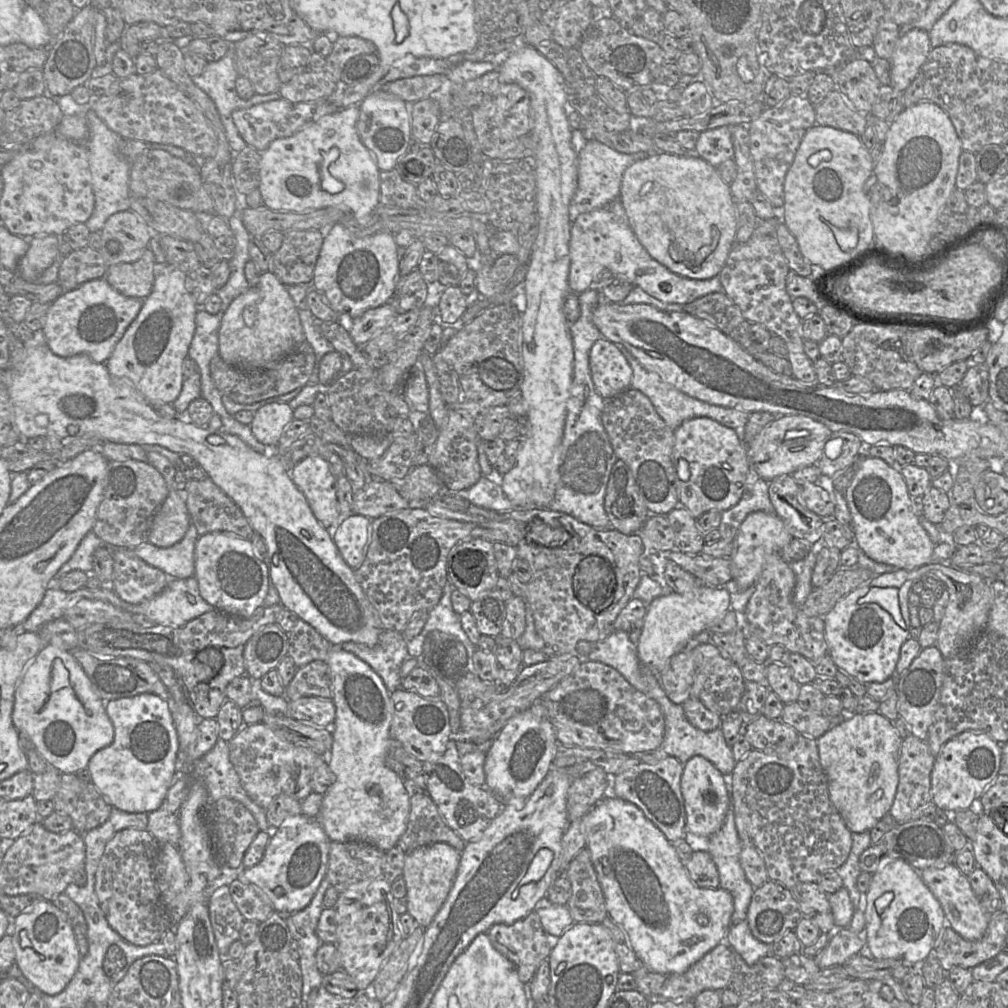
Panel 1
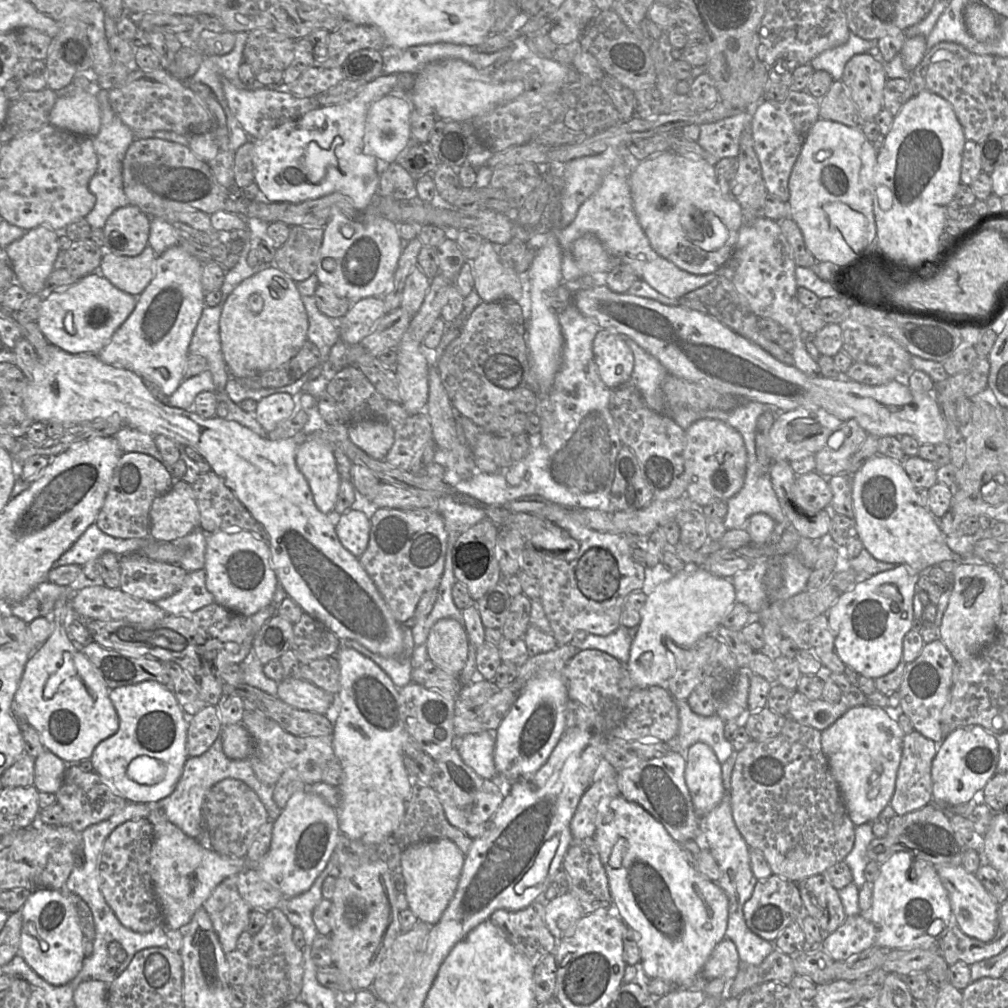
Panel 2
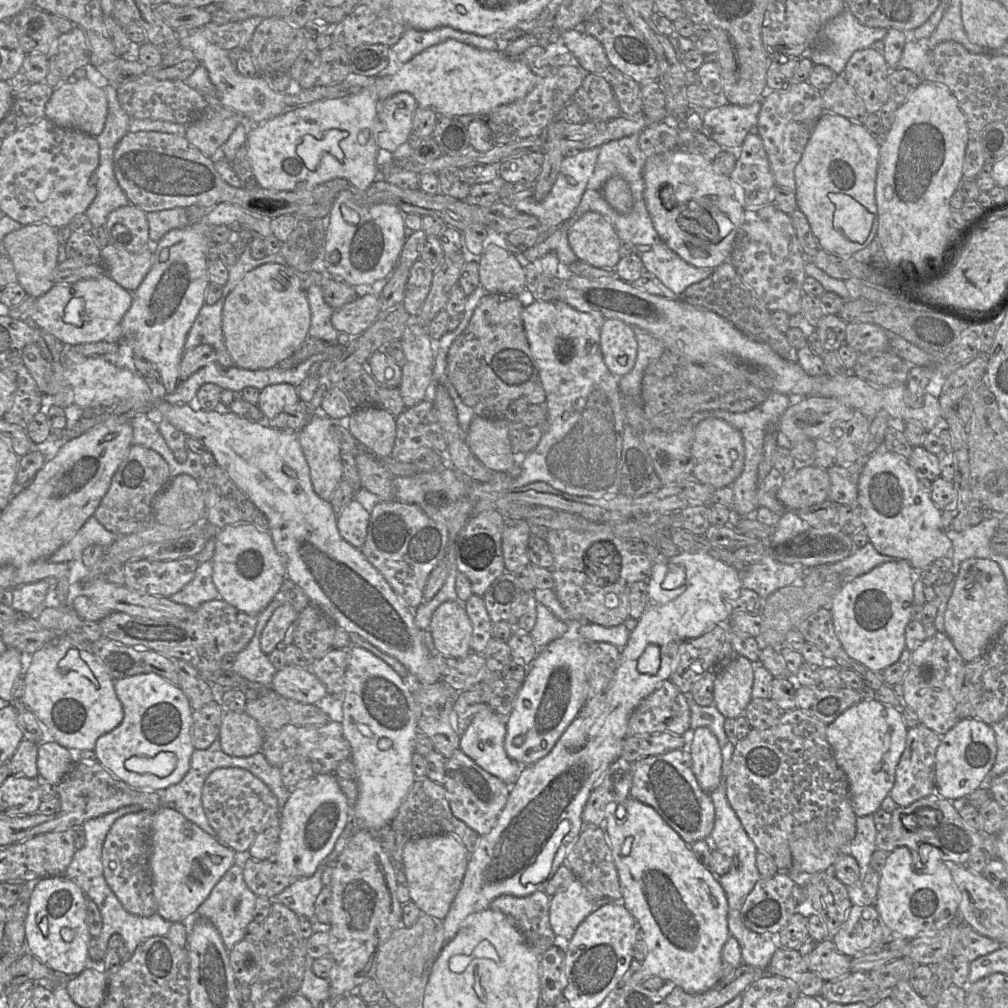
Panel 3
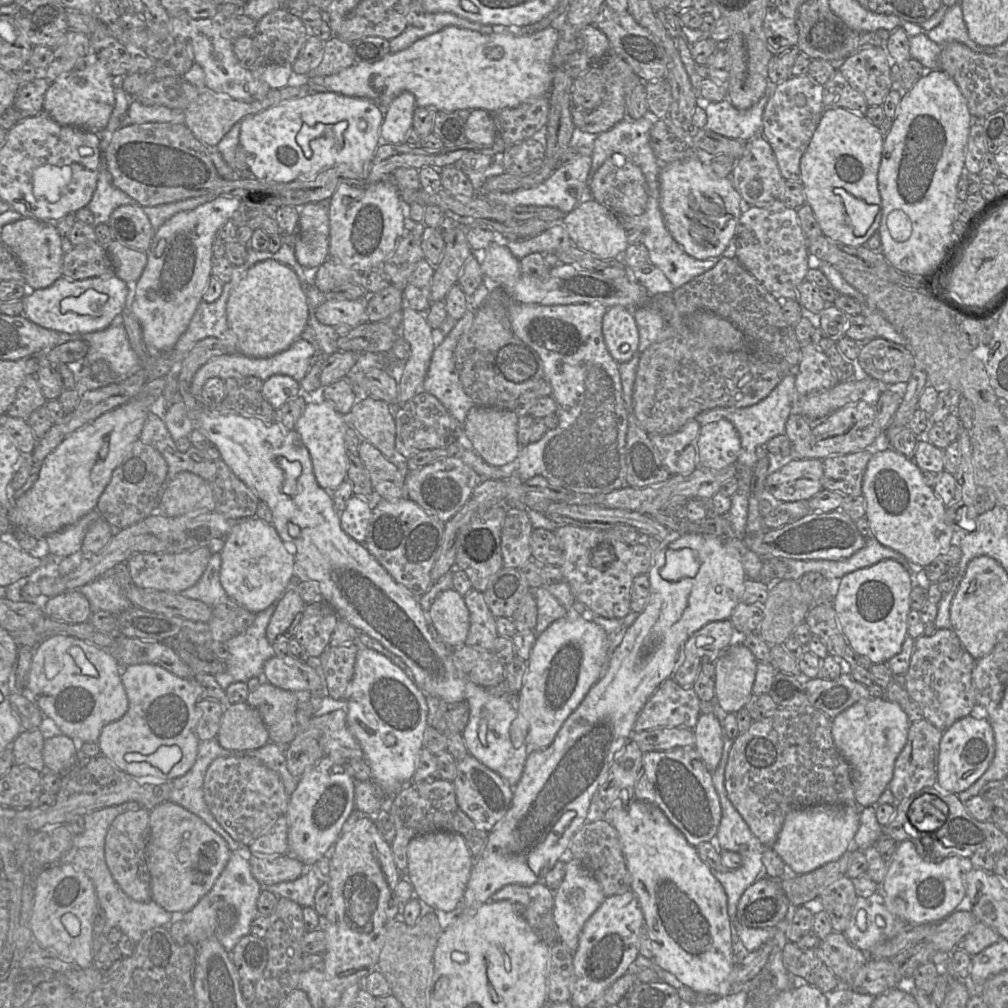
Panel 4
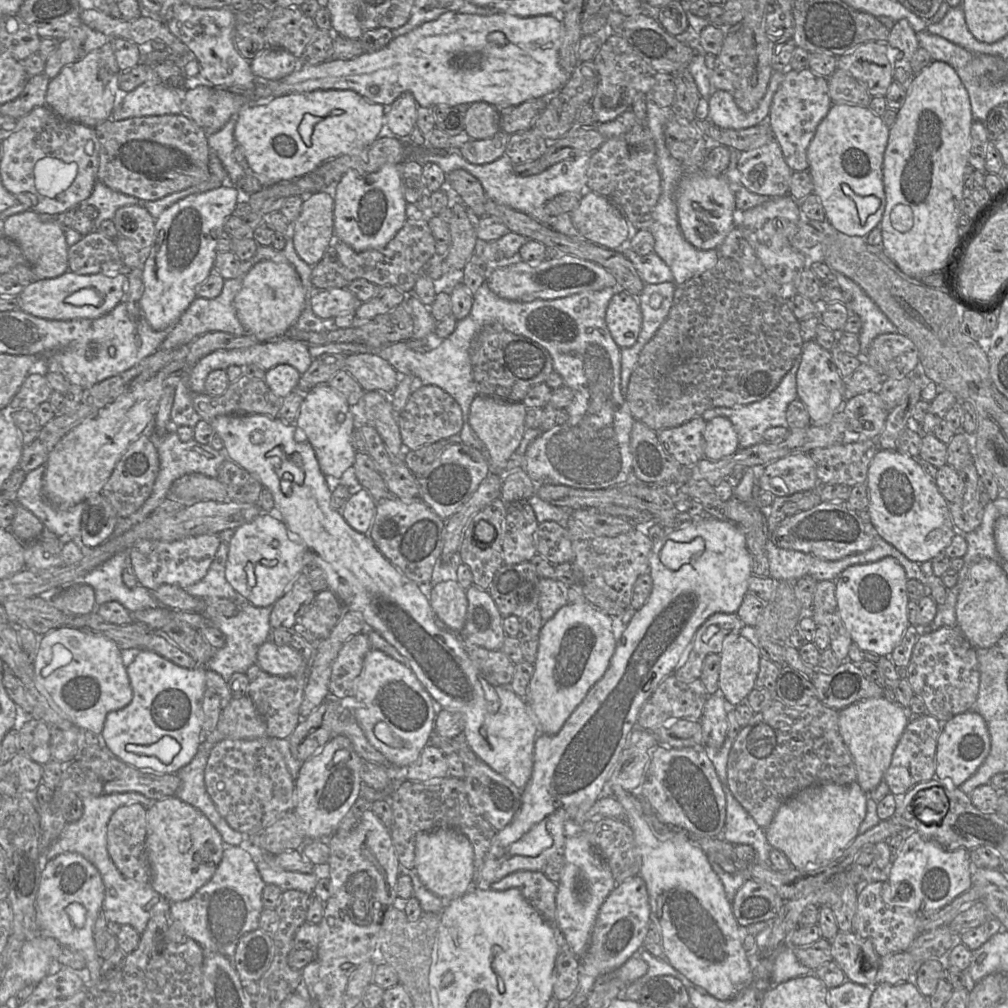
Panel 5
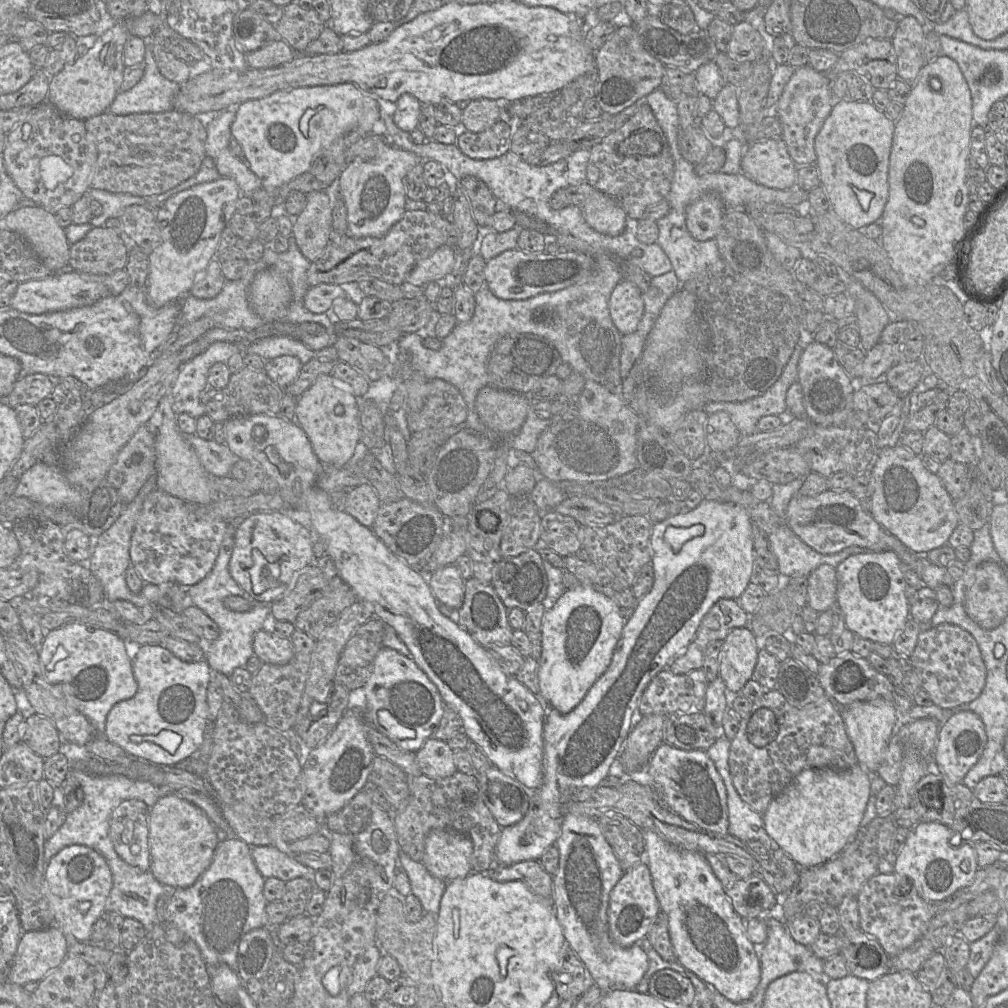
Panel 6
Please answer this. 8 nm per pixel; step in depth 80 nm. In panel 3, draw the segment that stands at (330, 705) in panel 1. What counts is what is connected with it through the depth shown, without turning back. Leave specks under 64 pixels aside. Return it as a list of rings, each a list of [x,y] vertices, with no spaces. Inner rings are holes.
[[[289,664],[275,671],[269,687],[286,699],[305,704],[316,704],[327,694],[325,686],[308,667]]]

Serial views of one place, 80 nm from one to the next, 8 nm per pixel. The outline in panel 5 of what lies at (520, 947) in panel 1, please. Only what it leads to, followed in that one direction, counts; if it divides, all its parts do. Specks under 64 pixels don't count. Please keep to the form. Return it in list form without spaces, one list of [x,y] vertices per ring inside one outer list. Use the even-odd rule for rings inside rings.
[[[516,871],[492,883],[490,887],[496,891],[519,889],[541,917],[552,927],[557,927],[557,884],[549,880],[542,871]]]

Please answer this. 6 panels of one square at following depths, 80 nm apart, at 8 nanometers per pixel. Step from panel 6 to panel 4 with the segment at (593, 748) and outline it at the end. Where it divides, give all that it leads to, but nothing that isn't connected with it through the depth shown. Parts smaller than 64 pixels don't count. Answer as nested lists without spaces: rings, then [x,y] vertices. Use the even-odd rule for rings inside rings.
[[[697,533],[676,536],[653,554],[648,576],[650,594],[647,605],[626,629],[601,678],[565,720],[553,742],[544,749],[529,753],[521,778],[513,787],[508,811],[489,832],[484,851],[474,861],[463,898],[454,909],[457,916],[473,916],[482,904],[490,901],[492,895],[505,885],[545,883],[547,873],[559,859],[566,856],[573,837],[586,822],[591,799],[613,761],[631,739],[634,723],[644,705],[656,689],[682,665],[687,641],[706,624],[730,619],[737,605],[742,602],[747,580],[742,562],[726,549],[724,538]]]

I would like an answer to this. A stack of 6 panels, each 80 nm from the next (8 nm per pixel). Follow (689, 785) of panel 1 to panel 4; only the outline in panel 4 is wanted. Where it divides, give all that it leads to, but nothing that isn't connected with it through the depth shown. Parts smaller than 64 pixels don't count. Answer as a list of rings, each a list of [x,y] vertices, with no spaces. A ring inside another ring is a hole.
[[[713,713],[701,714],[694,728],[694,748],[706,768],[713,773],[718,767],[724,745],[724,728]]]

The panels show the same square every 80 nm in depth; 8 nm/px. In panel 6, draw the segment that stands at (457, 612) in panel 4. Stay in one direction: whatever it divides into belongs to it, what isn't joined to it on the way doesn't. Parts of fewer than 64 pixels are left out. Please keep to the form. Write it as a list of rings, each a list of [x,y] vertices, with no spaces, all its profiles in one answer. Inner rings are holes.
[[[456,564],[438,568],[427,580],[438,603],[458,610],[464,600],[464,582]]]

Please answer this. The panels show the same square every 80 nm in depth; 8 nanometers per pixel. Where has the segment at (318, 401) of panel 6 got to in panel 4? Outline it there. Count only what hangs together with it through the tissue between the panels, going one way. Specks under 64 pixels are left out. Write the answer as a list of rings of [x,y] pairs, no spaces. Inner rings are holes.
[[[324,400],[307,403],[295,426],[302,443],[309,451],[317,483],[330,493],[347,479],[348,457],[344,442],[346,424],[346,417],[337,412],[330,402]]]

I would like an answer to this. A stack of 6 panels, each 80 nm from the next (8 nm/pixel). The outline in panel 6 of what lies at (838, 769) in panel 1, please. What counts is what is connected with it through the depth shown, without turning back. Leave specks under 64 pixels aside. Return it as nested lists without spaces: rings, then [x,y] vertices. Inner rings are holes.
[[[883,699],[854,702],[843,707],[840,712],[858,764],[866,772],[876,773],[885,758],[896,721],[896,708],[893,702]]]

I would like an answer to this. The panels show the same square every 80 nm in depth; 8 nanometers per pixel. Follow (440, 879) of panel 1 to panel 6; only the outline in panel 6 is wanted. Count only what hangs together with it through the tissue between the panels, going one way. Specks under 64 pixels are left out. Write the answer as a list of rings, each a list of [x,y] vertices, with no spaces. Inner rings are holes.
[[[434,830],[425,838],[422,863],[434,877],[446,883],[471,873],[471,840],[452,830]]]

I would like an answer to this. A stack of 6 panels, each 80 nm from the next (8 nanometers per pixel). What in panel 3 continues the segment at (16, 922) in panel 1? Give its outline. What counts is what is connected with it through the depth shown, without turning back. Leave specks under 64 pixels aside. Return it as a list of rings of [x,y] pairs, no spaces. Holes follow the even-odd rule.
[[[65,875],[41,879],[32,892],[25,920],[25,948],[56,973],[77,976],[92,963],[88,954],[88,943],[92,937],[86,922],[86,897]]]

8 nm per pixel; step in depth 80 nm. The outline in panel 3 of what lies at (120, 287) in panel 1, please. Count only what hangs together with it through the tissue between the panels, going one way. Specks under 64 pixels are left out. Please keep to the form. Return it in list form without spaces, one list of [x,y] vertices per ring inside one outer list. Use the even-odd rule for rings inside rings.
[[[108,242],[100,252],[105,273],[131,293],[140,286],[153,263],[153,253],[148,248],[131,253]]]

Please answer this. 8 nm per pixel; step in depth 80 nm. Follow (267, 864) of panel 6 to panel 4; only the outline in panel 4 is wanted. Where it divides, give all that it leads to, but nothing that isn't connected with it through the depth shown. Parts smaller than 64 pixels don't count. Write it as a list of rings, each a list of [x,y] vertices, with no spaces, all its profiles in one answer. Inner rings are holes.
[[[315,865],[308,866],[303,874],[292,881],[263,886],[277,895],[295,901],[304,907],[314,907],[315,893],[322,882],[327,881],[320,869]]]

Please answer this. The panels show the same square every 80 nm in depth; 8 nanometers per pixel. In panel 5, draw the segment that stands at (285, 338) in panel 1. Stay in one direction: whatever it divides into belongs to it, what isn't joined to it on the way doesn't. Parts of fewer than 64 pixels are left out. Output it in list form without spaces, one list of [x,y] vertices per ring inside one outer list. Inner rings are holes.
[[[265,260],[255,264],[244,276],[241,289],[234,298],[234,307],[246,334],[253,335],[260,343],[268,342],[284,337],[295,325],[305,307],[305,292],[298,274],[290,264]]]

